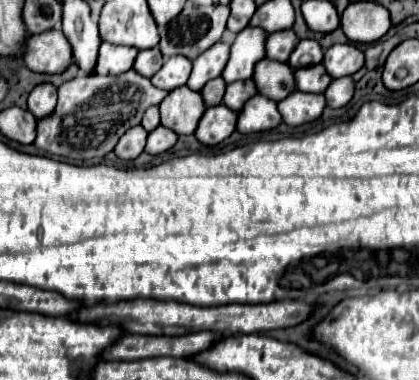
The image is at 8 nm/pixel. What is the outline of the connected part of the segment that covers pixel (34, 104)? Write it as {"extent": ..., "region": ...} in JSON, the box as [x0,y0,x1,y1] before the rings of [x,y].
{"extent":[28,83,56,119],"region":[[[52,83],[36,85],[28,95],[28,109],[36,115],[36,119],[40,119],[42,115],[50,115],[50,111],[54,111],[54,103],[56,103],[56,87]]]}

